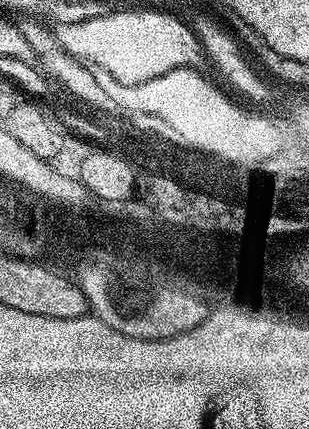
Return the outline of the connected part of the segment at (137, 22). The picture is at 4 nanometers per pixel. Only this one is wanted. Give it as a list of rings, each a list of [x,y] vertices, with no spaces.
[[[96,16],[96,36],[108,36],[104,44],[96,44],[92,48],[92,61],[97,69],[103,70],[111,79],[123,84],[146,83],[159,76],[164,76],[168,72],[173,72],[179,68],[191,68],[192,71],[203,73],[209,67],[205,60],[201,60],[199,48],[196,48],[196,41],[178,22],[178,36],[162,36],[160,38],[160,48],[156,52],[152,50],[152,22],[150,18],[164,18],[165,16],[115,16],[115,19],[105,19]]]

